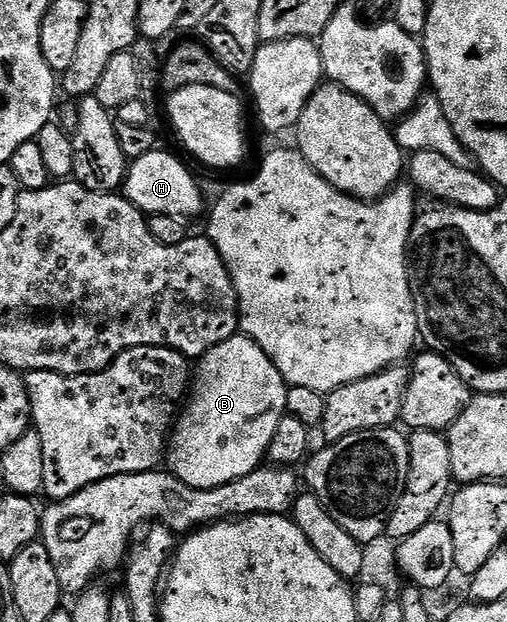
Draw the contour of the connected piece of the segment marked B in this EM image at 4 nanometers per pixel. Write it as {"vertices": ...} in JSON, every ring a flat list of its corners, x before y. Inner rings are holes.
{"vertices":[[237,335,226,339,226,343,218,343,195,362,186,404,170,433,166,450,167,468,182,483,199,489,222,487,261,468,268,455,270,439,274,439,274,430,288,412,286,395,289,388,288,382,284,380,278,367,274,367,266,351,262,351,262,347,258,347,258,343,254,343,249,337]]}

